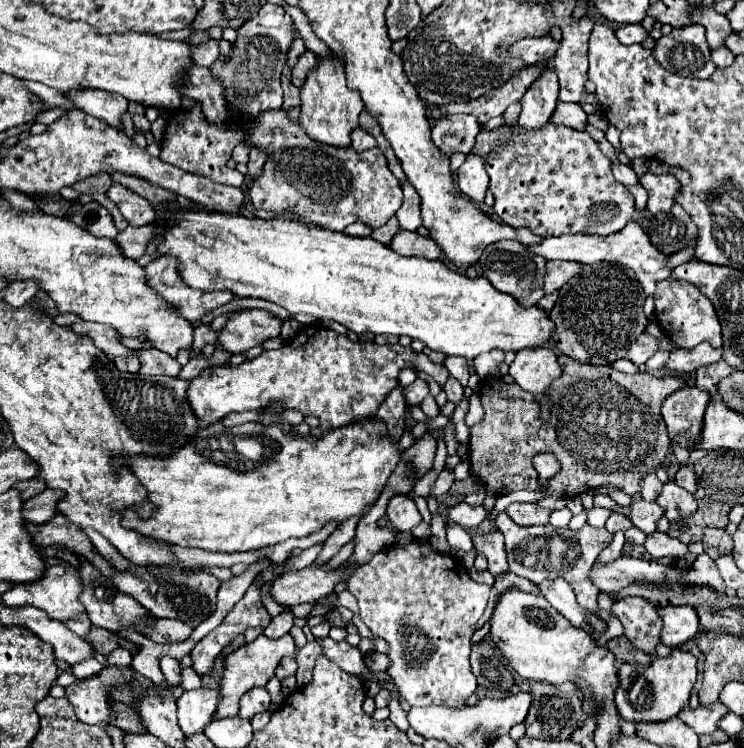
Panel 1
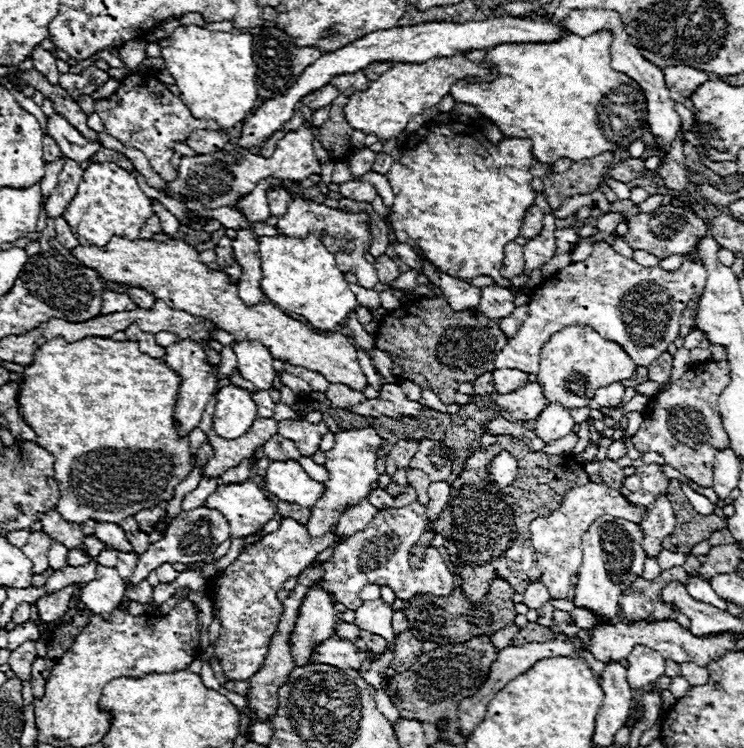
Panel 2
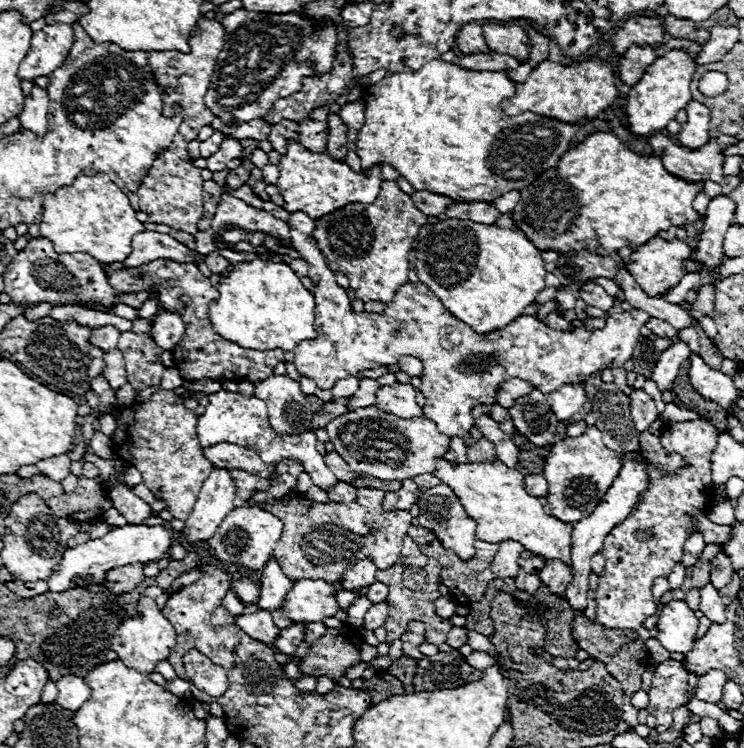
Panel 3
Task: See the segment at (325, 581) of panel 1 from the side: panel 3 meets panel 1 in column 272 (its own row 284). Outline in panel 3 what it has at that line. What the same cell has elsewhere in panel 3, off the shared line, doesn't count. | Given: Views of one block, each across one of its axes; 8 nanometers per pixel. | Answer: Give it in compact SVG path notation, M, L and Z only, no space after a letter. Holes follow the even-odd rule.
M592 280L586 282L586 284L582 284L580 292L582 292L582 300L588 306L596 306L596 308L600 308L604 312L608 312L612 308L612 304L614 304L614 298L610 298L606 294L606 290L602 286L598 286L596 282L592 282Z

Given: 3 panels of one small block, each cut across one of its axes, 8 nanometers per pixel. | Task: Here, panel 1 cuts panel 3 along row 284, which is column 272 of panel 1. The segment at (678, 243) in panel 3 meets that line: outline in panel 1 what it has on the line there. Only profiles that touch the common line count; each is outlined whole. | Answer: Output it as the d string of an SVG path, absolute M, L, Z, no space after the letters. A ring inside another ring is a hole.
M264 634L258 636L254 642L250 644L244 644L240 646L238 650L234 650L232 654L228 654L224 658L224 672L222 672L222 680L220 680L220 704L218 704L218 710L214 712L214 720L220 720L220 718L226 718L226 716L236 716L238 714L238 702L240 698L254 686L266 686L266 682L274 676L274 670L278 666L278 662L284 658L284 656L296 656L298 648L292 640L290 634L278 638L278 640L270 640L266 638Z

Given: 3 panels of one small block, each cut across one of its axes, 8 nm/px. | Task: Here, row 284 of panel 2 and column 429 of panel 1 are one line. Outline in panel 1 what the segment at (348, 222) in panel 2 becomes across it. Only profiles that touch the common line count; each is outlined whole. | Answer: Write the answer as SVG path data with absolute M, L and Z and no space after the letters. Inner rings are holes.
M318 328L306 342L304 334L300 334L280 350L266 350L240 366L218 366L210 376L190 380L186 398L198 422L204 426L222 420L230 412L262 410L270 402L282 402L286 408L300 410L304 416L318 416L320 428L328 432L370 418L382 404L382 398L396 388L398 372L412 366L430 374L440 386L444 386L450 376L444 366L430 362L424 354L412 352L412 348L400 344L378 346L374 342L352 342L344 334Z

